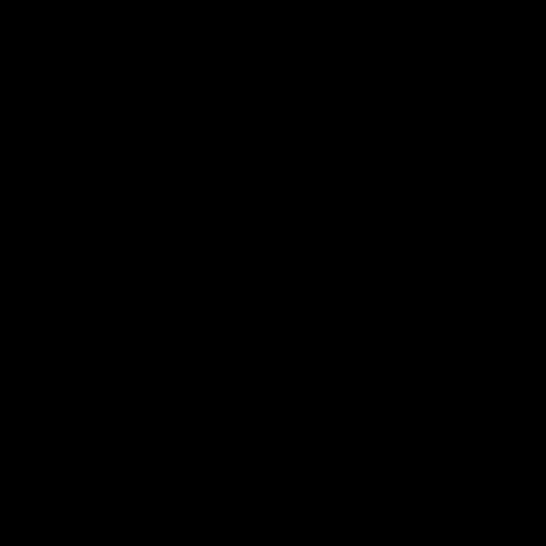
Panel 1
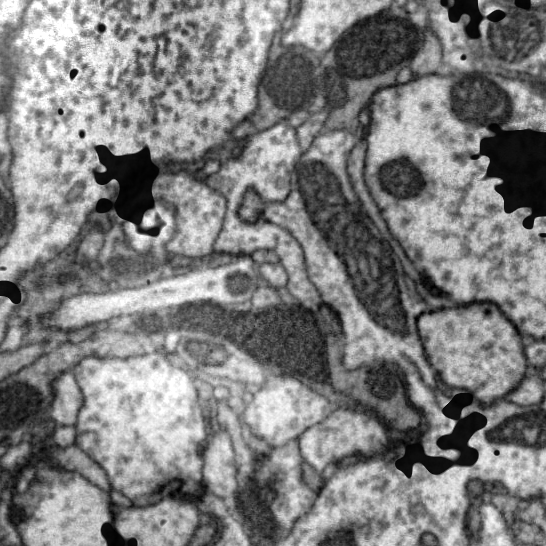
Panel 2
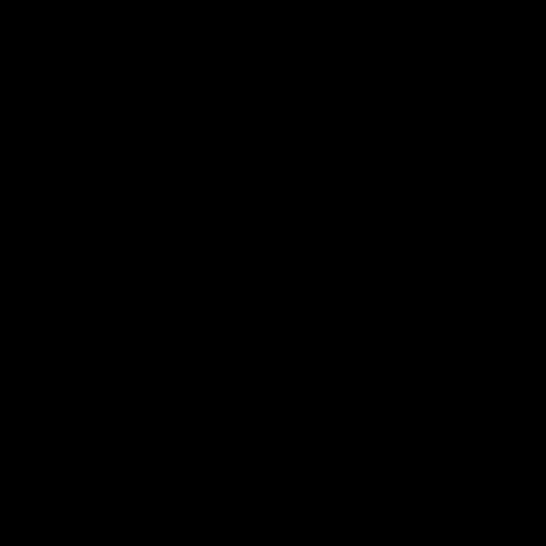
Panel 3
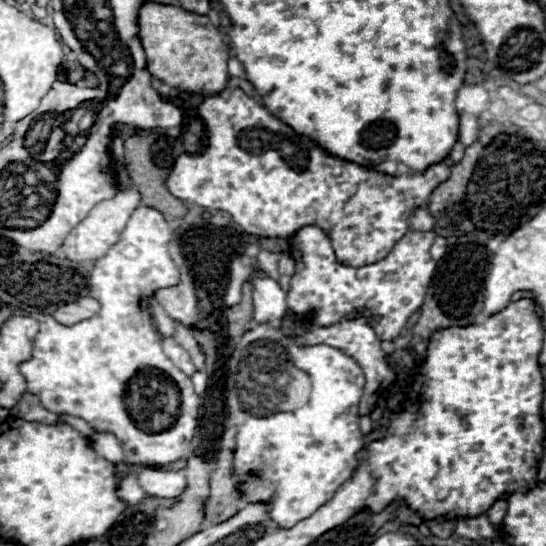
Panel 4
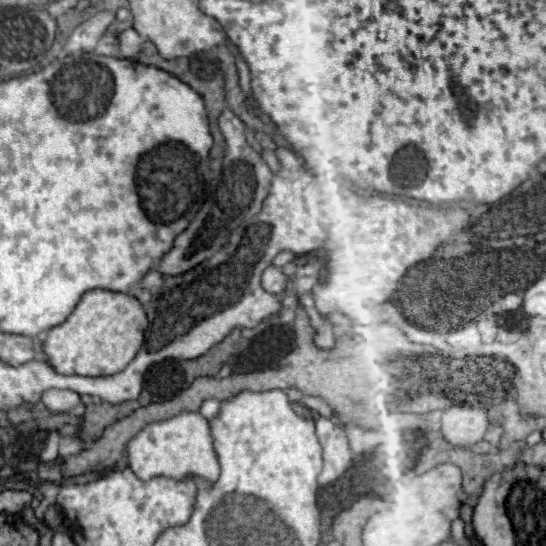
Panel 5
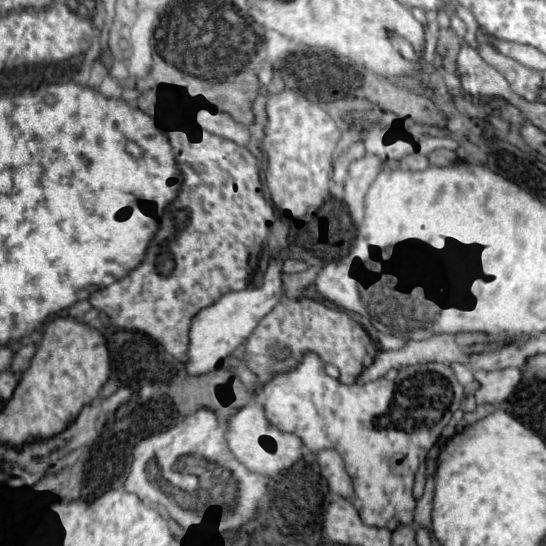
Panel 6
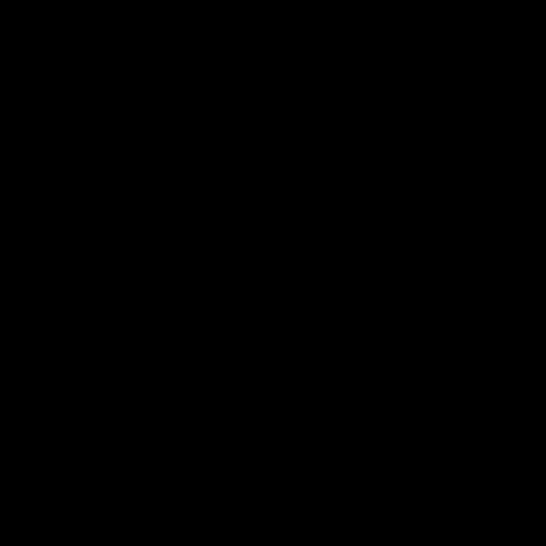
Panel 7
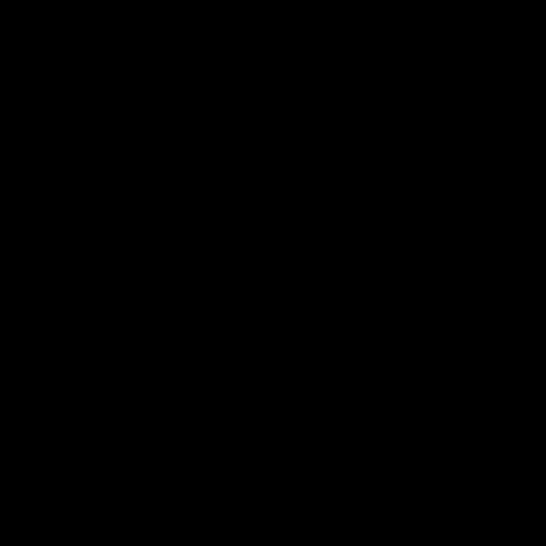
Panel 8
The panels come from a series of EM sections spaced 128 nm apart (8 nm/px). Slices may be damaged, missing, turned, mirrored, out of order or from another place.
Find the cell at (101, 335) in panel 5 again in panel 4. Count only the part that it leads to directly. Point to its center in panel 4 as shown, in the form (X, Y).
(184, 50)

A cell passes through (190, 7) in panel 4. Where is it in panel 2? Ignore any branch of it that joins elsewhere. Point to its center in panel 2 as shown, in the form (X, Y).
(537, 353)

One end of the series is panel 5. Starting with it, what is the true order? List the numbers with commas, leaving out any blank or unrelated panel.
5, 2, 4, 6

